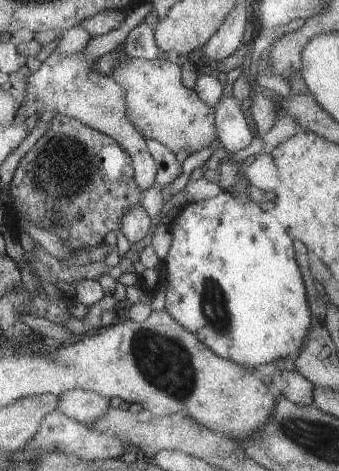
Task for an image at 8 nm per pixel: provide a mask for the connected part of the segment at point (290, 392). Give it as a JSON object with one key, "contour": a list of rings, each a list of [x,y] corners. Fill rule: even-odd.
{"contour":[[[276,369],[274,377],[267,381],[273,383],[280,391],[280,396],[288,401],[299,406],[312,405],[315,385],[298,371]]]}

